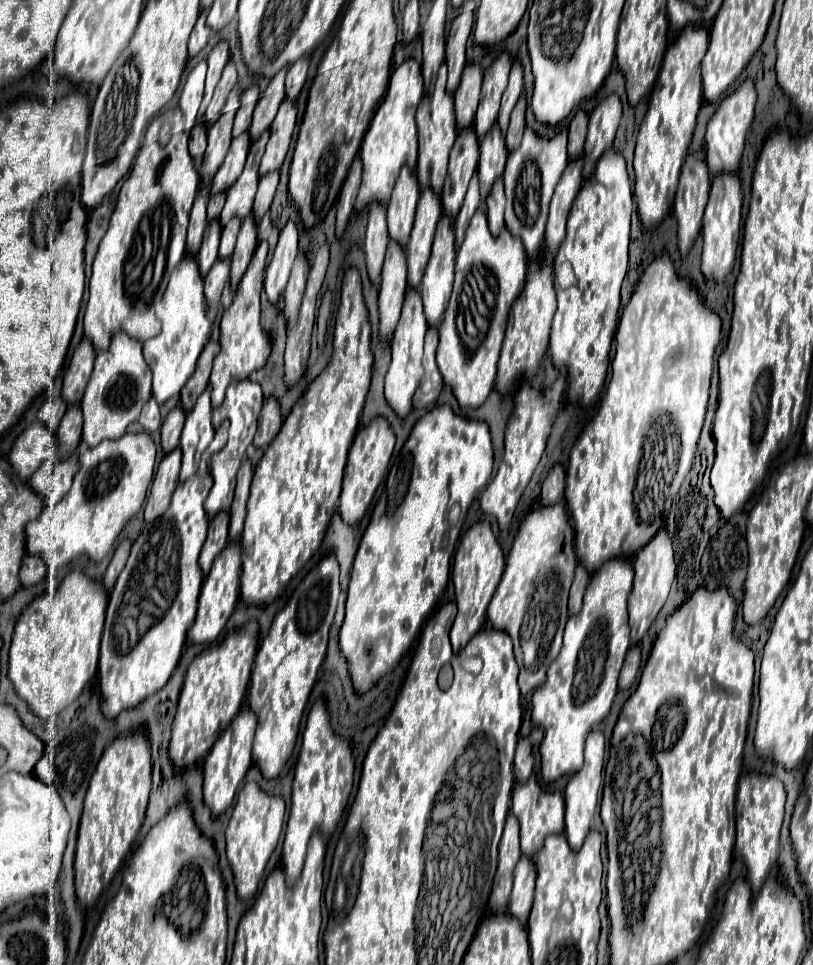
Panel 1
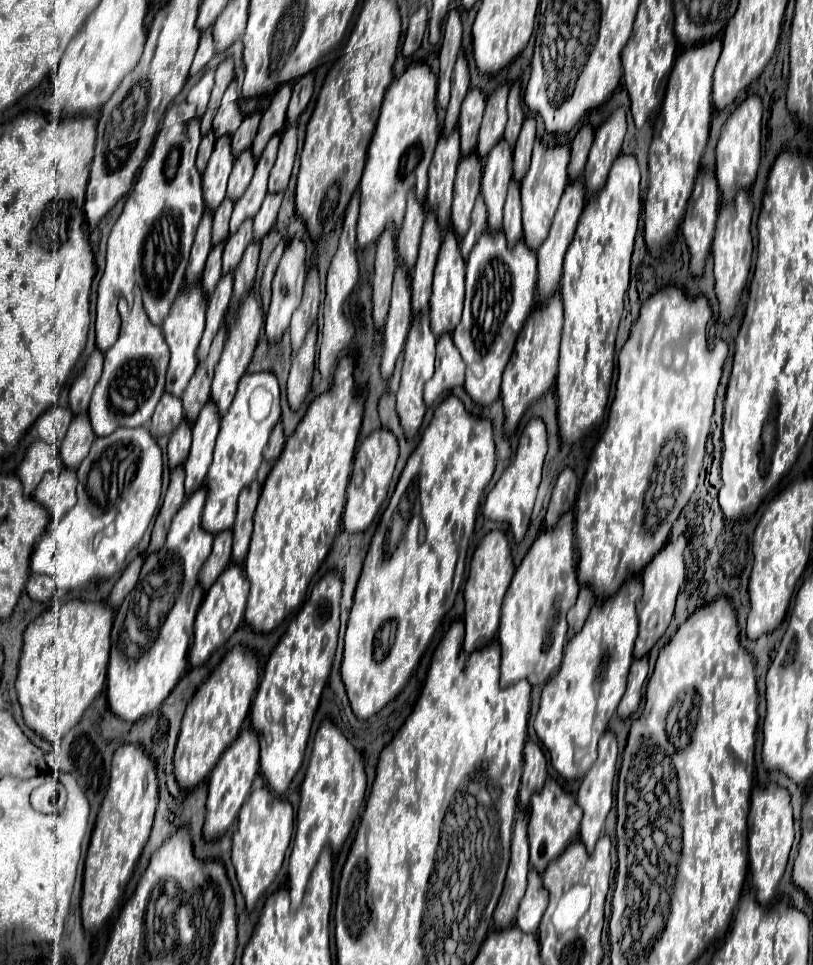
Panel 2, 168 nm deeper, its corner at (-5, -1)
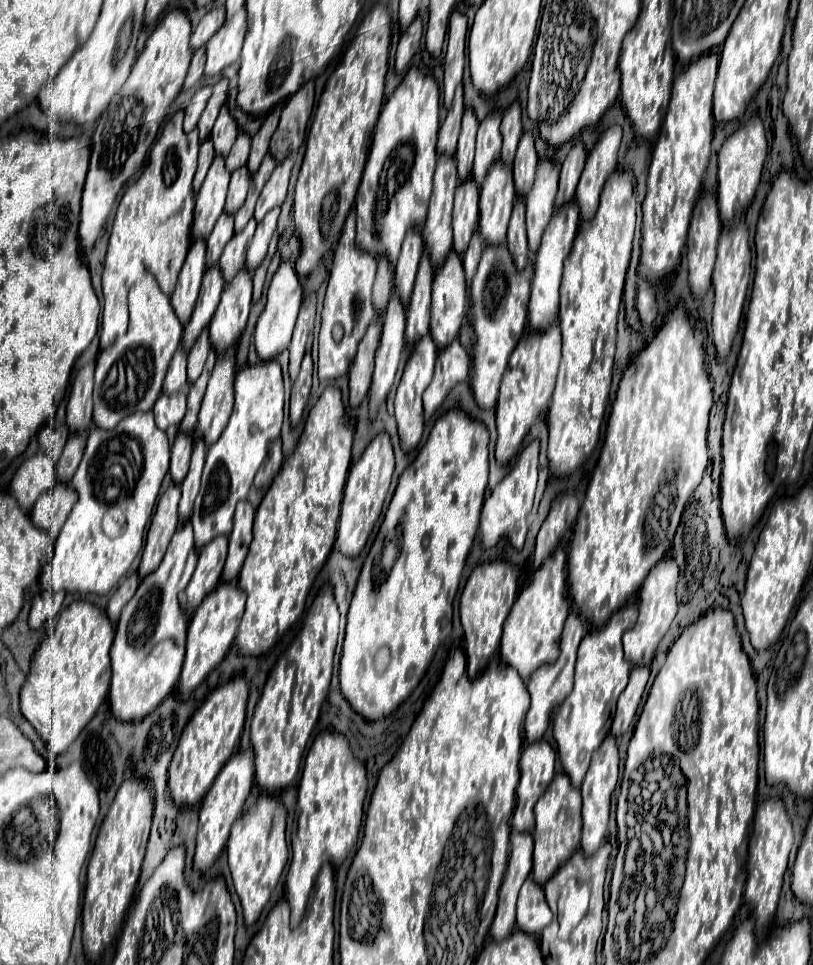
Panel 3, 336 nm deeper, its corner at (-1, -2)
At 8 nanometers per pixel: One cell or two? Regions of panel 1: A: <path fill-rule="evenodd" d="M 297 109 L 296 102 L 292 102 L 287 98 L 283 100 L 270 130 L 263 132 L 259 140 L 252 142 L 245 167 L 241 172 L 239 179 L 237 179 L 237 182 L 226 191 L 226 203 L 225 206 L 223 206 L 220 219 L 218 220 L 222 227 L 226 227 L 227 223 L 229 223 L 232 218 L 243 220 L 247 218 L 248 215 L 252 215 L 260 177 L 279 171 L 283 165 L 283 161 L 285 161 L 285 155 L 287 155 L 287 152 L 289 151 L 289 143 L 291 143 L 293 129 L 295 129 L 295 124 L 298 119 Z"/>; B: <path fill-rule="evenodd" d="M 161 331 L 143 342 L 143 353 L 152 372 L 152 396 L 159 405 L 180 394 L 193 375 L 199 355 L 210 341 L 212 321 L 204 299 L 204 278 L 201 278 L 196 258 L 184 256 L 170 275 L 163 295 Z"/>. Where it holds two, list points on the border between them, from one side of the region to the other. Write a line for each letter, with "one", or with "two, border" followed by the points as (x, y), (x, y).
A: two, border (269, 131), (269, 137), (257, 171), (260, 176)
B: one

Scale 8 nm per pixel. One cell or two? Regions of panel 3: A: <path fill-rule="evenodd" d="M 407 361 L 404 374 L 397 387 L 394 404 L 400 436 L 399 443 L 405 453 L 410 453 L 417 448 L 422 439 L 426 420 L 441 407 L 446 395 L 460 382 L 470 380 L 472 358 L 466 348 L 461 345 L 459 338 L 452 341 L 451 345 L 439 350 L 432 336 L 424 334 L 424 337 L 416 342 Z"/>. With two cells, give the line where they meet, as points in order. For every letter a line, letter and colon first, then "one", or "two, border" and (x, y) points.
A: two, border (439, 350), (436, 355), (432, 378), (422, 393), (422, 415), (426, 419)

